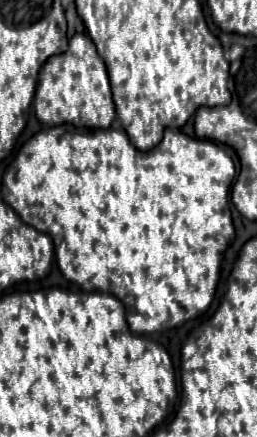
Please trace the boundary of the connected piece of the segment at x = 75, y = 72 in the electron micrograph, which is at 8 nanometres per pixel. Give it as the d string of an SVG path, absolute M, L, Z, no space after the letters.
M75 35L63 55L51 57L39 71L39 83L33 101L37 119L43 125L75 125L75 127L111 127L115 119L115 103L111 97L109 77L103 59L97 55L87 35Z

